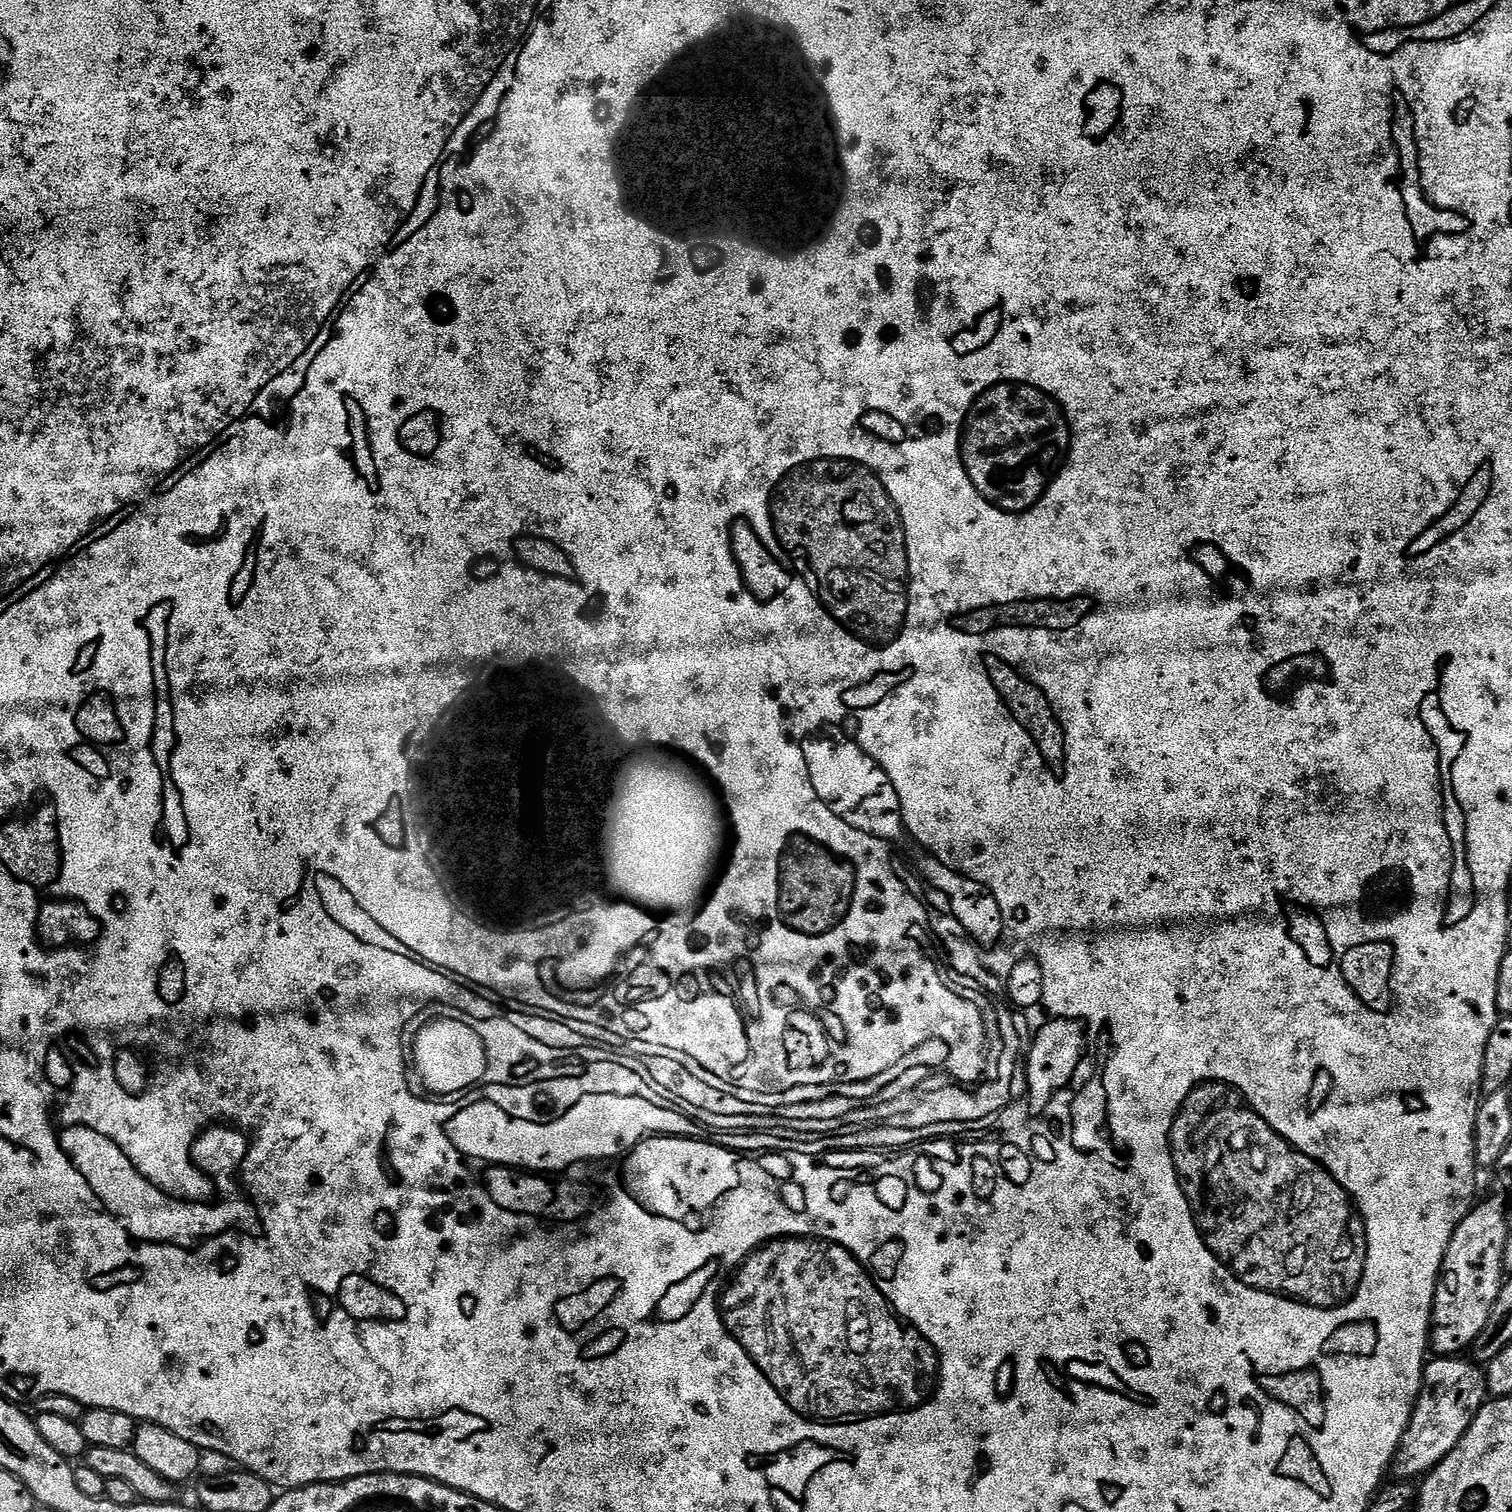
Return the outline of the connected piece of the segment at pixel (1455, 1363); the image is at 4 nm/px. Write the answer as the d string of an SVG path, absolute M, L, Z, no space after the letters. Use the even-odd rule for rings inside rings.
M1432 1358L1425 1363L1424 1387L1420 1389L1408 1429L1404 1431L1396 1459L1392 1462L1390 1472L1393 1477L1412 1482L1431 1472L1450 1450L1454 1450L1454 1446L1458 1446L1462 1434L1466 1434L1472 1419L1484 1407L1488 1396L1485 1369L1471 1359L1460 1359L1464 1358Z

